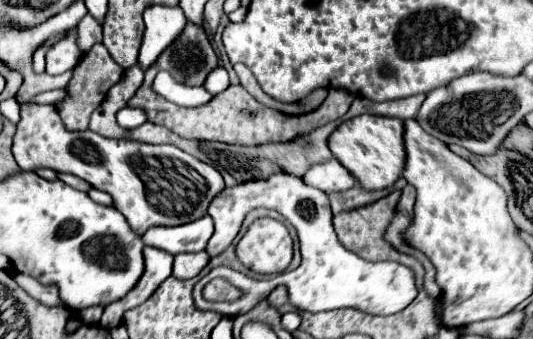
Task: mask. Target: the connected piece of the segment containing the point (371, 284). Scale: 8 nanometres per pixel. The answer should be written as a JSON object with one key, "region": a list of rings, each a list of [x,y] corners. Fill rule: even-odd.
{"region":[[[274,173],[270,179],[256,179],[256,181],[244,181],[234,187],[224,187],[222,193],[218,193],[210,207],[208,215],[214,219],[214,235],[208,242],[205,251],[210,257],[221,254],[229,247],[244,221],[244,217],[254,207],[268,207],[284,215],[294,229],[298,231],[300,247],[302,247],[302,263],[294,271],[280,273],[272,279],[252,279],[246,277],[240,271],[234,271],[232,267],[214,267],[206,277],[202,277],[194,285],[194,305],[202,311],[216,311],[226,317],[236,317],[252,309],[258,301],[262,301],[276,285],[286,285],[290,291],[290,303],[296,305],[302,311],[330,311],[330,309],[344,309],[352,307],[362,313],[370,315],[392,315],[402,311],[406,305],[412,303],[416,297],[416,285],[414,285],[414,273],[392,261],[372,263],[356,253],[348,253],[344,245],[340,245],[334,227],[332,227],[332,211],[328,203],[328,195],[308,183],[302,181],[298,175],[290,173]],[[214,277],[224,277],[232,285],[236,285],[244,295],[234,303],[210,303],[202,297],[202,289],[208,281]]]}

